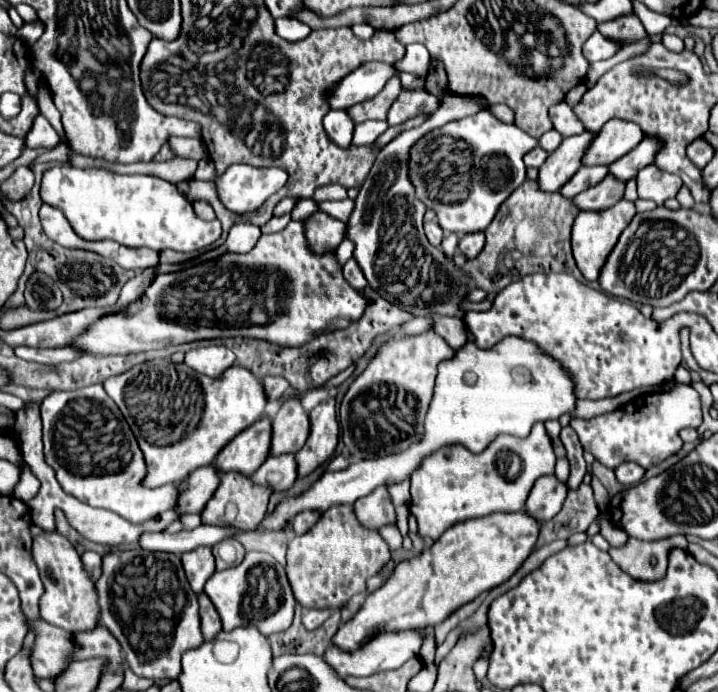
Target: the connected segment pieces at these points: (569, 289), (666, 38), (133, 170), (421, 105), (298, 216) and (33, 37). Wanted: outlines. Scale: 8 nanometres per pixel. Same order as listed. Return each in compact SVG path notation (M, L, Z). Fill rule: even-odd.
M528 274L524 276L522 280L518 282L512 282L508 284L508 288L504 288L502 292L496 294L494 302L492 302L492 308L486 310L486 312L466 312L464 316L464 324L466 328L472 332L474 336L474 342L480 346L480 348L492 348L494 344L498 344L504 336L508 334L514 334L514 336L520 336L520 338L526 338L526 340L532 340L536 342L542 350L546 350L548 354L552 354L556 360L560 360L564 364L566 370L570 370L572 374L572 380L576 384L576 396L580 398L590 398L590 400L600 400L600 398L610 398L610 396L618 396L618 394L624 394L624 392L630 392L634 388L642 388L642 386L654 386L654 384L660 384L664 380L672 380L674 378L674 372L682 360L682 354L680 354L680 330L686 328L686 326L660 326L660 322L656 320L650 320L650 318L644 318L642 312L632 306L632 304L626 304L626 302L620 302L618 298L614 296L608 296L600 290L592 290L588 288L586 284L578 282L572 274Z
M662 34L662 44L664 44L668 50L672 50L672 52L680 52L680 50L684 50L684 42L682 42L682 38L672 36L672 34Z
M172 158L168 162L140 162L140 164L116 164L118 174L152 174L170 182L193 178L198 162L188 158Z
M402 90L388 112L388 124L398 126L398 124L404 124L404 122L408 122L416 116L422 116L422 114L430 116L438 110L438 106L440 106L440 98L432 96L430 92Z
M312 198L310 200L298 200L290 216L292 216L292 220L304 220L304 218L312 216L316 210L318 210L318 206L316 206L316 202Z
M38 20L38 22L24 24L22 28L18 28L16 36L18 36L22 42L26 42L26 44L34 44L34 42L42 36L42 32L44 32L44 26L42 26L42 22Z

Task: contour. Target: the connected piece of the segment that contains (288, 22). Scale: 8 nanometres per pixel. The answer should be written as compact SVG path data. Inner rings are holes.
M276 18L274 26L276 26L276 34L288 42L302 40L312 31L306 24L302 24L300 20L294 20L294 18Z

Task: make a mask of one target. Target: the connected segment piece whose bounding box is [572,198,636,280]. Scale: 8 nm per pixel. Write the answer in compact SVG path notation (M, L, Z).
M622 198L614 204L614 208L600 210L600 212L580 212L576 216L574 226L572 226L572 254L578 264L578 270L582 272L586 280L598 280L598 274L606 262L606 256L610 254L620 232L630 224L634 214L636 214L634 204Z

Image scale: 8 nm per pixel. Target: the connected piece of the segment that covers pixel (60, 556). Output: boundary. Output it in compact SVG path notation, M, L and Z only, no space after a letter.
M44 532L42 536L34 538L32 554L44 582L44 596L40 598L40 618L66 632L92 630L96 626L96 620L98 620L96 616L100 612L96 602L98 596L94 590L94 584L84 572L82 560L78 552L74 550L74 546L56 532Z

